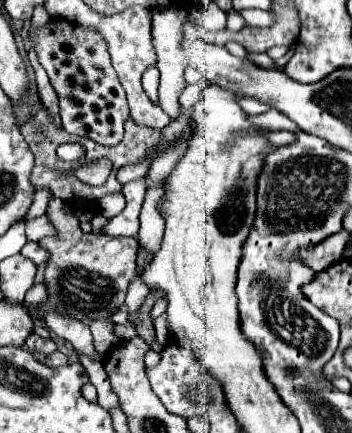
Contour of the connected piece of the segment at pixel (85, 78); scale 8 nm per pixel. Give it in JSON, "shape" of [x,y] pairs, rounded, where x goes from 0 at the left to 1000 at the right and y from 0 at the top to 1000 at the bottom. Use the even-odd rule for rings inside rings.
{"shape":[[[145,44],[128,67],[99,76],[99,113],[111,145],[128,155],[139,187],[168,224],[179,298],[190,307],[236,312],[281,335],[344,330],[349,284],[366,266],[366,247],[287,81],[185,44]]]}

